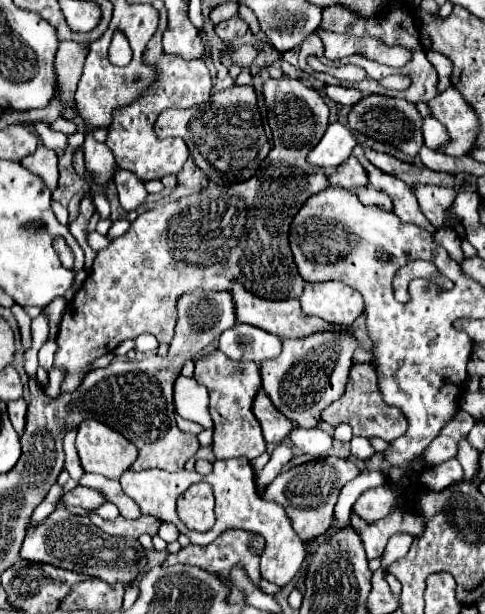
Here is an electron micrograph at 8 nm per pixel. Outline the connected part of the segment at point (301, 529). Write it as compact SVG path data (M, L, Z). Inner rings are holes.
M329 456L329 458L313 460L313 462L295 466L287 472L281 472L265 488L263 498L283 506L283 510L289 516L291 526L297 532L297 536L303 542L309 542L309 540L321 536L329 528L331 518L333 518L333 508L337 504L337 498L339 498L339 492L341 492L343 484L353 480L357 474L359 474L359 468L355 466L353 460L347 460L347 458Z

